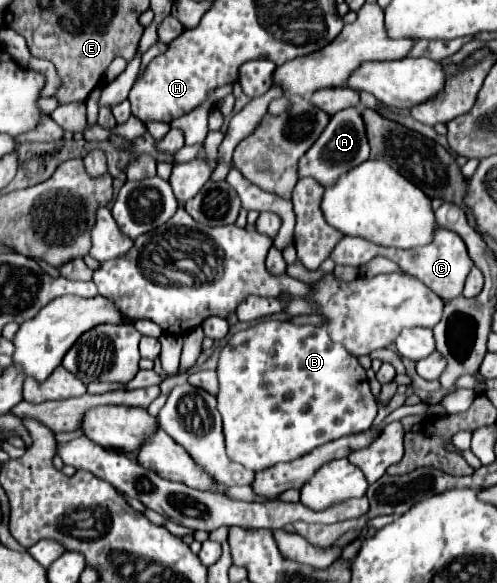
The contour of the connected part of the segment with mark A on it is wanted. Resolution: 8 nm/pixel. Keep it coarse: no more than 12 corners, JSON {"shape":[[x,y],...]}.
{"shape":[[357,107],[331,117],[299,177],[335,183],[369,159]]}

